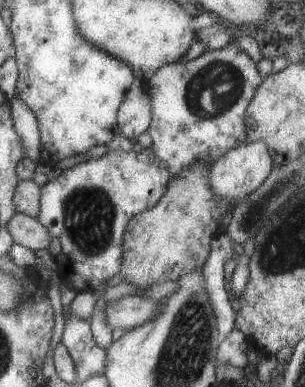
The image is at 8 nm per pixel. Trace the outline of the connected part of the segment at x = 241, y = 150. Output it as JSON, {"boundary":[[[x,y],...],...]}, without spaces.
{"boundary":[[[263,141],[245,142],[226,151],[211,163],[208,172],[208,184],[210,190],[220,198],[236,199],[239,201],[243,196],[255,191],[269,173],[271,173],[271,158]]]}

